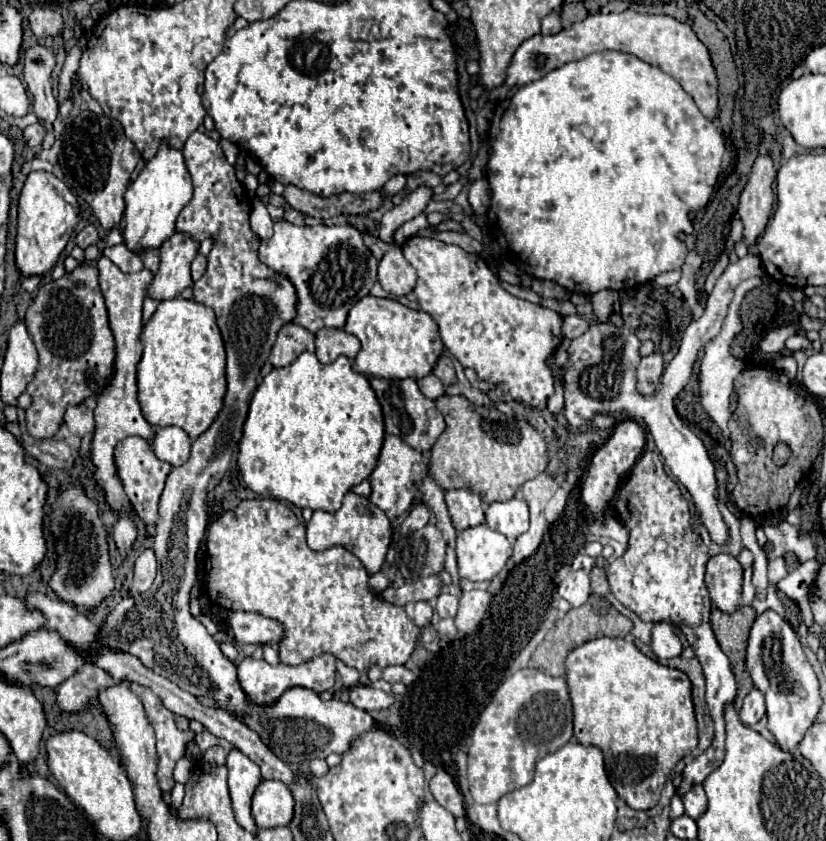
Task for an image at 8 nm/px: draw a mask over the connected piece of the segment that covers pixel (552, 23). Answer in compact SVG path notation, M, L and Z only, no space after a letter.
M556 12L542 18L542 34L556 34L560 30L562 30L562 24L560 24L560 16Z

